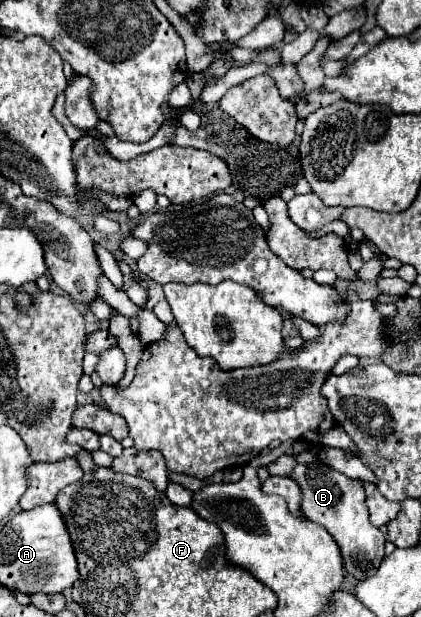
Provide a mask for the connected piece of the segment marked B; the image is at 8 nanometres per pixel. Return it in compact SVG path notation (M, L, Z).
M316 461L308 465L296 465L294 479L298 479L298 485L302 487L302 513L306 519L322 525L338 543L344 567L350 575L354 575L358 581L366 579L370 571L376 571L378 565L384 559L384 533L374 527L368 519L368 507L364 499L364 489L360 481L350 479L342 475L340 471Z

